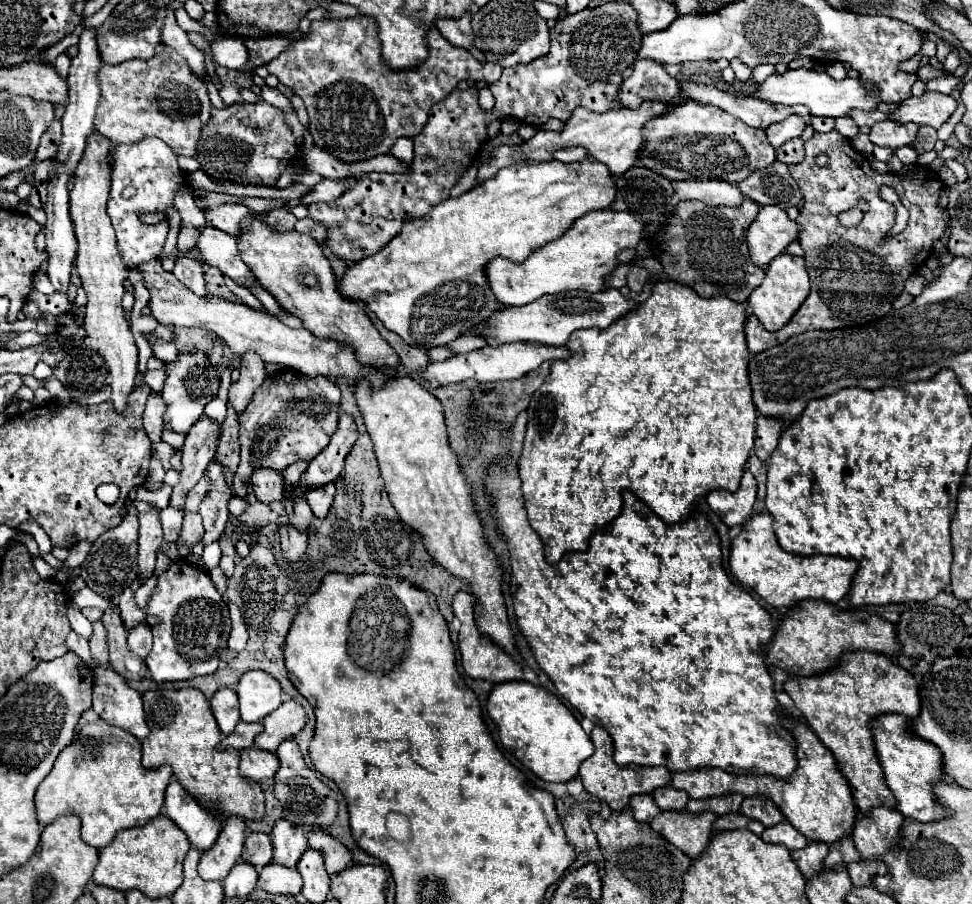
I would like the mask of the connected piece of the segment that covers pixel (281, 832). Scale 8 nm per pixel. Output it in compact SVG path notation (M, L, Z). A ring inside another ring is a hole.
M278 819L272 829L272 843L274 843L274 863L296 867L298 859L308 849L306 829L296 827L286 819Z

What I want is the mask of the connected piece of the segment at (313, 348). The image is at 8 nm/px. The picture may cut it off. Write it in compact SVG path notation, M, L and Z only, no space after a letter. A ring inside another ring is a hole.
M158 259L146 261L138 269L144 273L144 285L150 291L148 307L152 309L152 317L156 317L162 325L204 328L208 332L216 333L220 339L224 339L224 343L236 355L254 351L256 355L260 355L264 363L286 365L290 369L298 369L308 377L316 377L316 375L324 375L330 379L344 377L352 383L354 377L362 371L350 347L342 347L334 341L318 341L306 329L292 329L284 325L280 319L276 319L274 315L250 309L248 305L230 303L220 297L202 299L194 295L184 283L180 283L174 273L164 271Z

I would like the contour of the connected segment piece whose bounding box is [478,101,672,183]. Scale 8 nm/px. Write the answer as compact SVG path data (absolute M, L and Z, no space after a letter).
M644 101L638 109L620 107L620 109L610 109L606 113L594 113L594 111L588 111L586 107L578 107L576 113L572 115L572 119L566 123L566 129L562 133L538 131L530 141L526 141L522 147L518 147L518 151L512 153L512 155L508 155L508 147L496 147L492 151L494 157L480 169L478 183L494 177L496 171L500 167L504 167L504 165L514 165L514 163L526 161L526 159L536 161L536 163L550 161L554 149L564 149L564 147L574 147L574 145L584 145L588 149L588 153L592 153L592 157L596 161L604 163L614 177L620 177L630 167L634 167L638 157L640 157L640 151L644 147L644 133L642 133L644 125L654 117L670 113L670 109L672 107L666 101Z

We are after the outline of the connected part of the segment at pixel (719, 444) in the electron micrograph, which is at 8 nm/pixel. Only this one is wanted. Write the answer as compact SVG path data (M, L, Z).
M662 279L652 285L652 295L644 303L628 311L622 319L614 321L610 327L579 329L570 335L570 339L566 341L566 349L570 351L570 357L552 363L550 375L546 377L542 387L534 393L528 405L528 429L524 437L524 449L518 461L524 507L528 511L530 525L536 529L536 533L544 543L544 553L548 561L556 563L566 551L586 551L590 535L596 533L614 517L618 517L624 489L630 489L632 493L636 493L638 499L646 501L646 505L650 505L650 509L666 523L684 521L690 515L692 503L714 489L726 489L726 491L738 489L744 465L754 447L754 427L756 427L756 407L752 401L752 387L748 377L750 351L744 335L746 317L748 313L742 303L736 303L724 295L704 299L698 297L698 293L694 293L694 289L688 289L686 285L678 285L676 281Z

